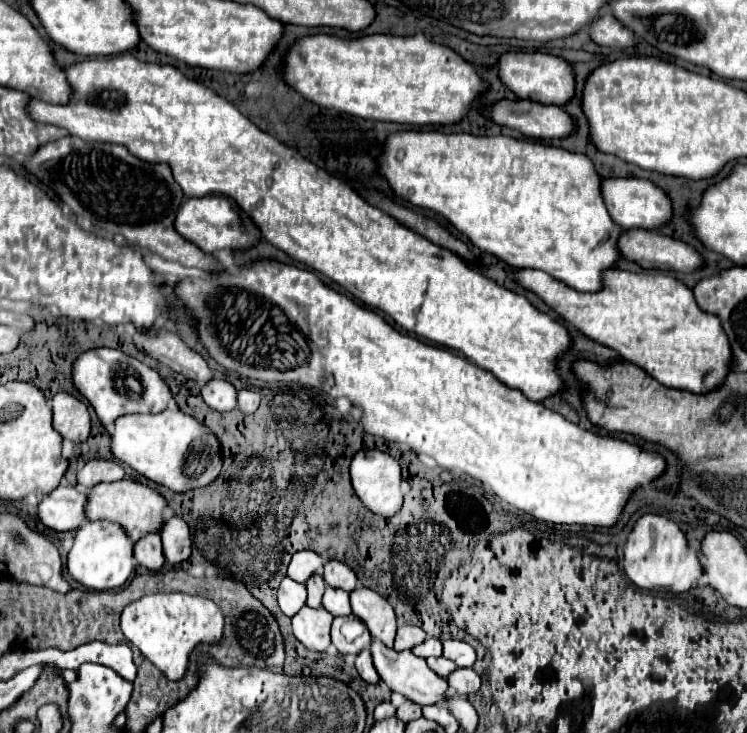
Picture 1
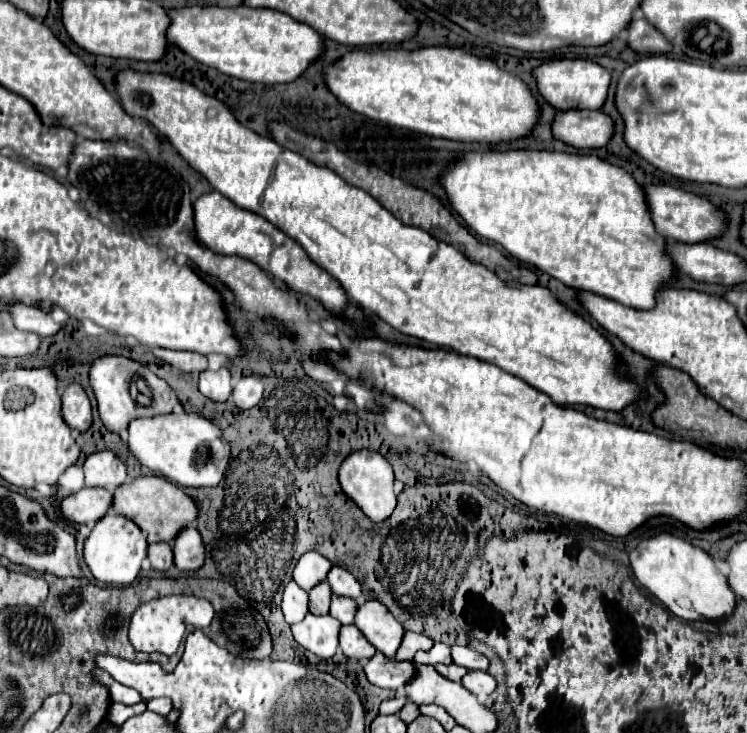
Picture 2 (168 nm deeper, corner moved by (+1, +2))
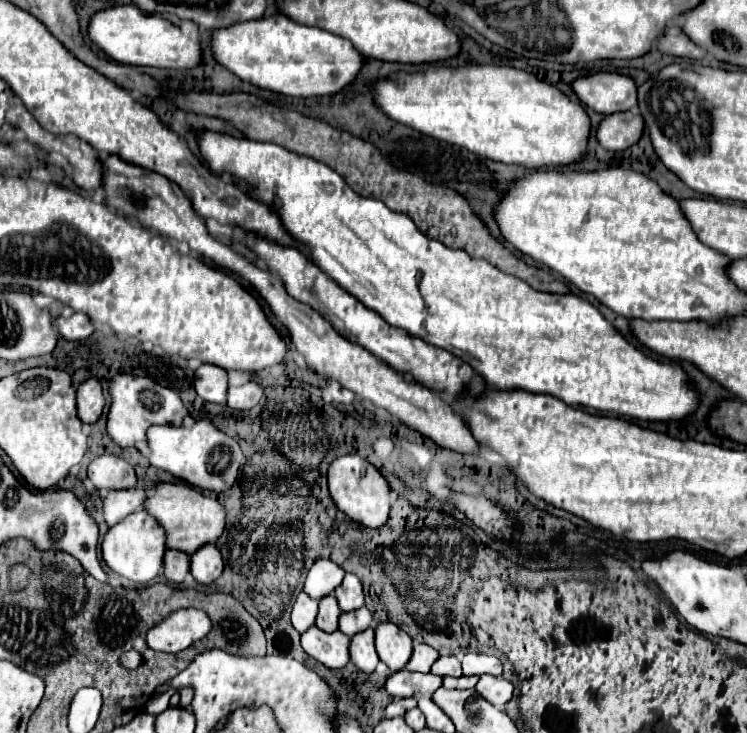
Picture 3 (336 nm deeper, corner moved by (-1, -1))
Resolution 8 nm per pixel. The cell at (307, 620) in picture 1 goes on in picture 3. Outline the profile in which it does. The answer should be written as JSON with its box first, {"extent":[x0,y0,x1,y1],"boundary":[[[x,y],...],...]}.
{"extent":[302,626,350,670],"boundary":[[[312,626],[302,634],[304,652],[314,660],[318,660],[320,664],[324,664],[326,668],[334,668],[334,670],[344,668],[350,662],[348,646],[350,646],[350,638],[340,630],[334,634],[326,634],[316,626]]]}

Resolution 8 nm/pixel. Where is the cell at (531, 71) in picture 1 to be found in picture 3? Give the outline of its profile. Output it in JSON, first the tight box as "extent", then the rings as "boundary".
{"extent":[572,72,638,116],"boundary":[[[598,72],[592,76],[578,78],[572,88],[588,108],[606,116],[614,112],[626,112],[638,106],[638,86],[634,78],[624,74]]]}

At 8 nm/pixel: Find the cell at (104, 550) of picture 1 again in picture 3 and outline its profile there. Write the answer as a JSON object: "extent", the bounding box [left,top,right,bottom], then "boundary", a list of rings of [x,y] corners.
{"extent":[102,510,166,584],"boundary":[[[138,510],[136,514],[126,516],[120,524],[112,526],[102,542],[102,558],[108,564],[108,568],[130,582],[140,584],[146,584],[160,576],[164,552],[166,552],[166,530],[146,510]]]}

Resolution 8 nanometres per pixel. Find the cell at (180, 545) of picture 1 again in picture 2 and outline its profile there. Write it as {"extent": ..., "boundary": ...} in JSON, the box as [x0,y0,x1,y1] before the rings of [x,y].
{"extent":[172,527,204,571],"boundary":[[[184,527],[176,535],[176,539],[172,543],[172,551],[174,551],[174,565],[180,571],[196,571],[204,563],[202,537],[200,537],[198,529],[194,529],[194,527]]]}

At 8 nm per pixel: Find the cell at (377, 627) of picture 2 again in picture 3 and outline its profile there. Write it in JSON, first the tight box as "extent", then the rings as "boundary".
{"extent":[376,622,412,672],"boundary":[[[384,622],[376,628],[376,652],[392,672],[398,672],[412,656],[412,638],[396,624]]]}

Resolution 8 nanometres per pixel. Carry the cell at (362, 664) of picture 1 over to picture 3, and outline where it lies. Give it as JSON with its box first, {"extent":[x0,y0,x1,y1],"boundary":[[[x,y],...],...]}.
{"extent":[386,670,442,698],"boundary":[[[408,670],[394,672],[388,682],[386,690],[390,696],[406,698],[406,696],[422,696],[422,694],[434,694],[442,686],[442,678],[434,674],[414,674]]]}

